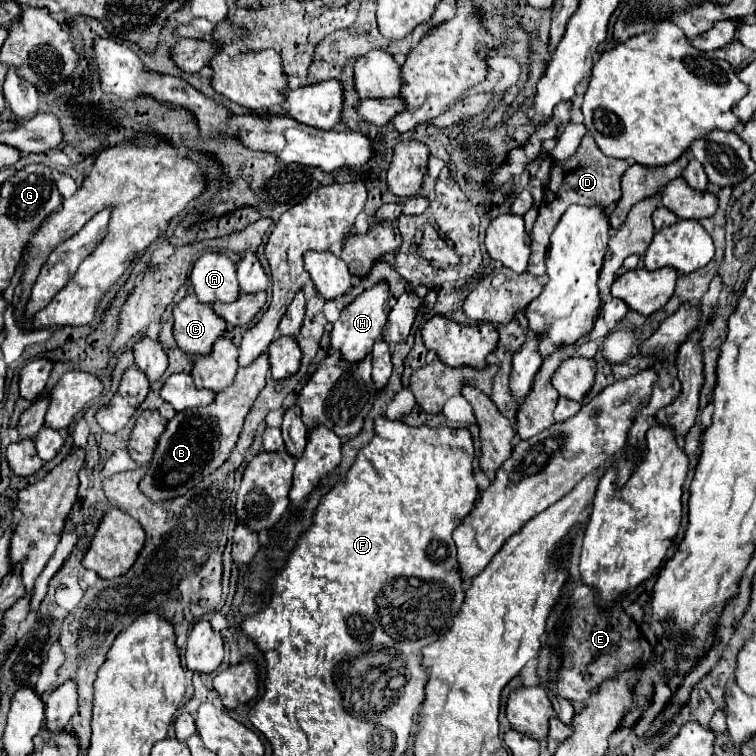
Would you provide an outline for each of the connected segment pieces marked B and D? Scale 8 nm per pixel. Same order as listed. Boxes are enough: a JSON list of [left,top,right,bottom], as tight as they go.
[[140,352,270,502],[528,134,628,276]]

